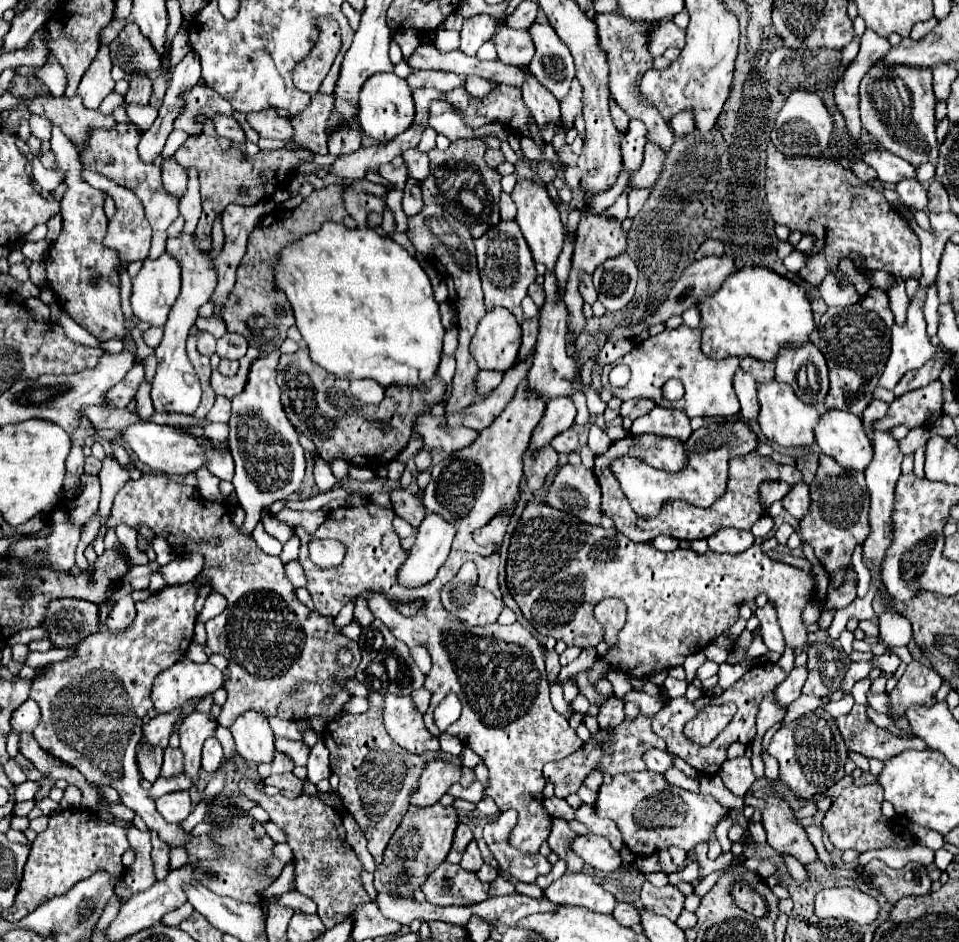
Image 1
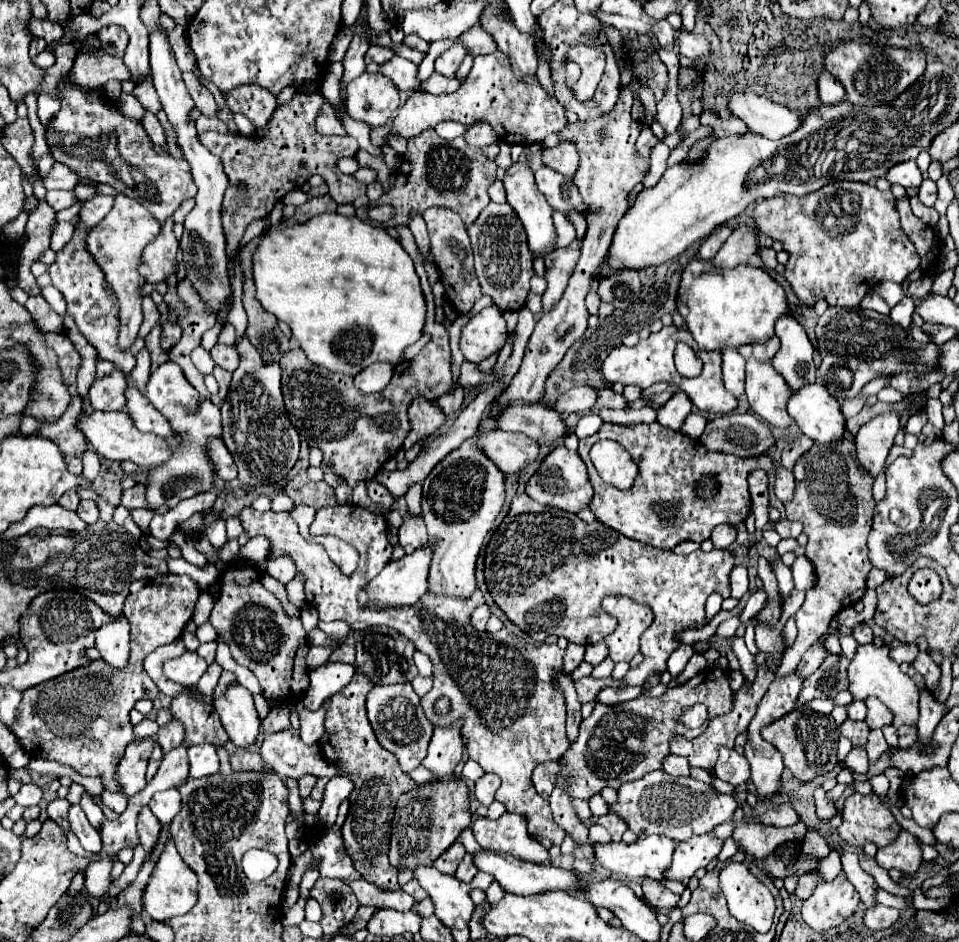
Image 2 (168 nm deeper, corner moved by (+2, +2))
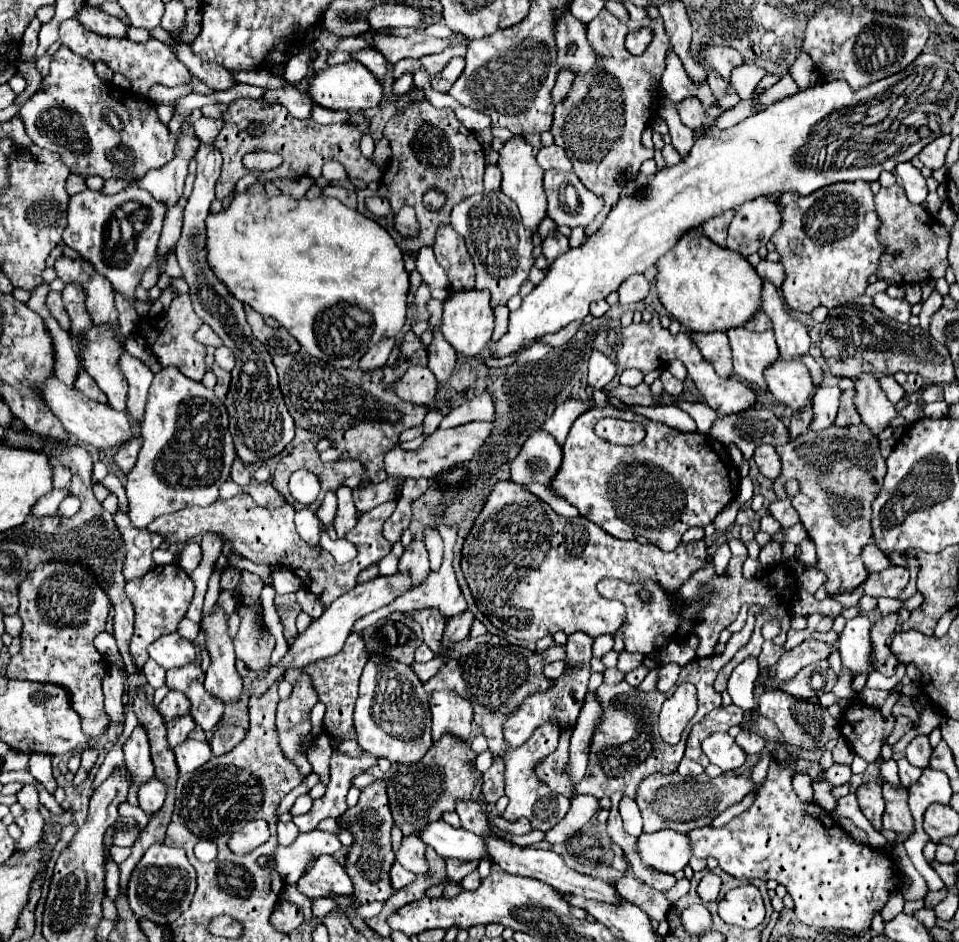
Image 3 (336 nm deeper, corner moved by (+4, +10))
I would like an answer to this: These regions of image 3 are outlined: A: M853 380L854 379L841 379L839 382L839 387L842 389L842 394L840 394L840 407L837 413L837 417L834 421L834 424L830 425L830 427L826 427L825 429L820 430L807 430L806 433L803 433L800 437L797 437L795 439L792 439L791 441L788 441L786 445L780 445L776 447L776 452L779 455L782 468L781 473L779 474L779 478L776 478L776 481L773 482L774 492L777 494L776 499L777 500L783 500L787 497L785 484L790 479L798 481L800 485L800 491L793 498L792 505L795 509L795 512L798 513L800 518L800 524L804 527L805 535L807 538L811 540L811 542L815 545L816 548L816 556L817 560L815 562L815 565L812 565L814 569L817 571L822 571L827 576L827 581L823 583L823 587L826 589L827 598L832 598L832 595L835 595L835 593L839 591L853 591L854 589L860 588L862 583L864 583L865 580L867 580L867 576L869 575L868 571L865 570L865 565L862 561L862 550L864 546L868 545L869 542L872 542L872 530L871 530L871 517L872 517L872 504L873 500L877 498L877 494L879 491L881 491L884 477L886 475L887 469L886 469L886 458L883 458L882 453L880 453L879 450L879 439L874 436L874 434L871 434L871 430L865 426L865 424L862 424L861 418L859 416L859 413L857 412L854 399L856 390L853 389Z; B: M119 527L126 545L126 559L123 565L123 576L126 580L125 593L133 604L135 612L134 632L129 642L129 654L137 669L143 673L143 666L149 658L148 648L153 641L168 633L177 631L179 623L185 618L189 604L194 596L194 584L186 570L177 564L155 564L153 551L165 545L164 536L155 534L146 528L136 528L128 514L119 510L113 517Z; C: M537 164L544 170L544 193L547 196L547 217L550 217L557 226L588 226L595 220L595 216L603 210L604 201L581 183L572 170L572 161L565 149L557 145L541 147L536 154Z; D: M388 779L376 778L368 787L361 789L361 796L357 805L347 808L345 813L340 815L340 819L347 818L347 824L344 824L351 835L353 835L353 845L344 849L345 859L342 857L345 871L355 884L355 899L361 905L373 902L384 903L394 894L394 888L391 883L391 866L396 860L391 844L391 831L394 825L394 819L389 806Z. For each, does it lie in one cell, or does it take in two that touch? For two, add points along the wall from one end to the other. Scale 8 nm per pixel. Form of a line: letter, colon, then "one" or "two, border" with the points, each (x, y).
A: two, border (833, 424), (838, 426), (861, 424)
B: two, border (156, 564), (142, 576), (126, 581)
C: two, border (544, 170), (546, 168), (571, 170)
D: one

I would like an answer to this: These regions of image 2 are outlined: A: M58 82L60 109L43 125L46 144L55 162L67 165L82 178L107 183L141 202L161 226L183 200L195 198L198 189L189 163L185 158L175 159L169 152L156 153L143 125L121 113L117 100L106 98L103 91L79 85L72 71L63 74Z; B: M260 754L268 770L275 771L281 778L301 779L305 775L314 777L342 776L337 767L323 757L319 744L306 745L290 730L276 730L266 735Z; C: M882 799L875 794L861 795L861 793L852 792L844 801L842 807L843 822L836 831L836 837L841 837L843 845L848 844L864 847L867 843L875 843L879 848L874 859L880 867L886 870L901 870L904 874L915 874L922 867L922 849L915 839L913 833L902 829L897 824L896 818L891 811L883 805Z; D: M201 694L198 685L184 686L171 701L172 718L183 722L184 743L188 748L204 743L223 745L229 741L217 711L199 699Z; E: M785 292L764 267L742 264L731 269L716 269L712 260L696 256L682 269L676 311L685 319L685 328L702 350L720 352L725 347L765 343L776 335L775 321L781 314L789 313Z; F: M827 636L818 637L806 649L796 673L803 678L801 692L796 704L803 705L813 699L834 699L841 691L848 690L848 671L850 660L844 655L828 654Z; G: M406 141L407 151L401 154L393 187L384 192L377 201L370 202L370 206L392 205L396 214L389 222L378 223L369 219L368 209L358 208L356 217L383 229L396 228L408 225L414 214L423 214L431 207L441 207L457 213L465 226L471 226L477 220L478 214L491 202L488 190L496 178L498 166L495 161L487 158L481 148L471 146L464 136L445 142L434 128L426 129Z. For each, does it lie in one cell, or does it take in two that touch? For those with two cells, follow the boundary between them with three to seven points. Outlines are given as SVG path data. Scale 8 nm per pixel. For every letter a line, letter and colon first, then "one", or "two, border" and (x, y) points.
A: one
B: one
C: two, border (901, 828), (891, 842), (879, 849)
D: one
E: one
F: two, border (827, 653), (814, 671), (803, 679)
G: one

